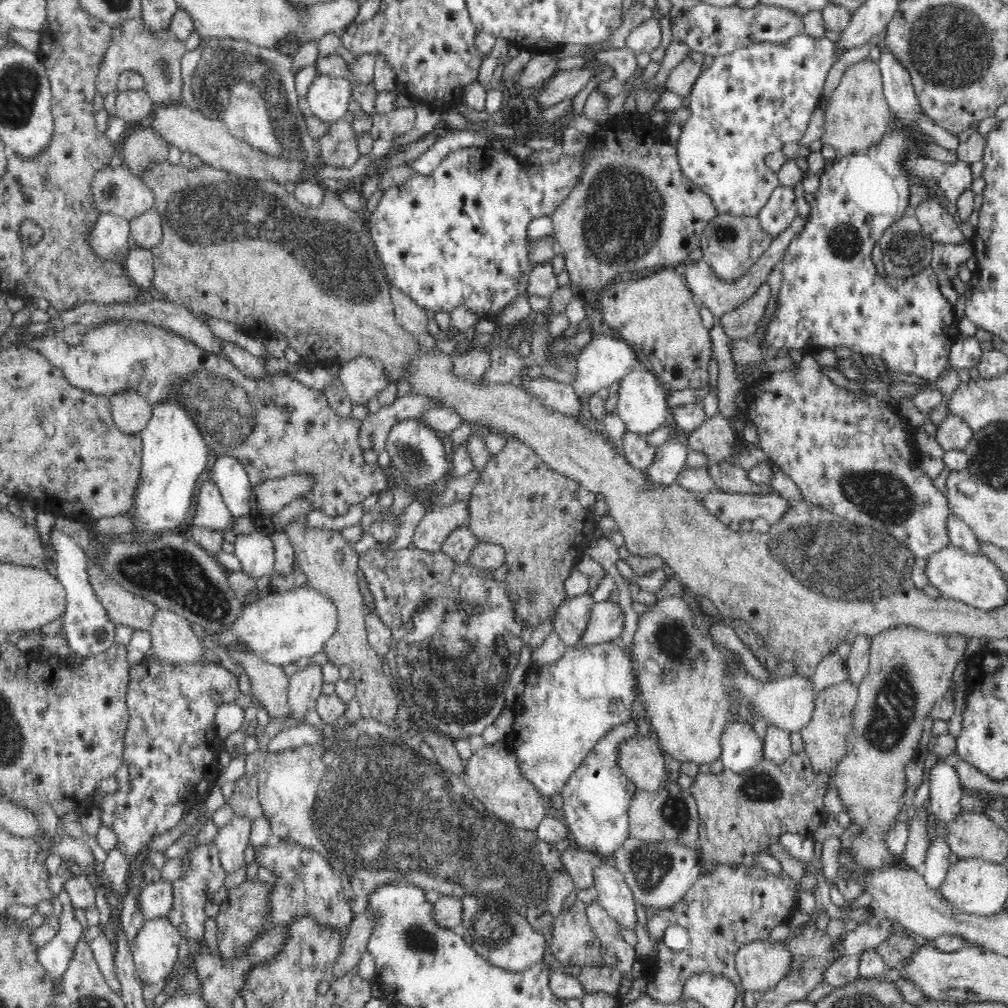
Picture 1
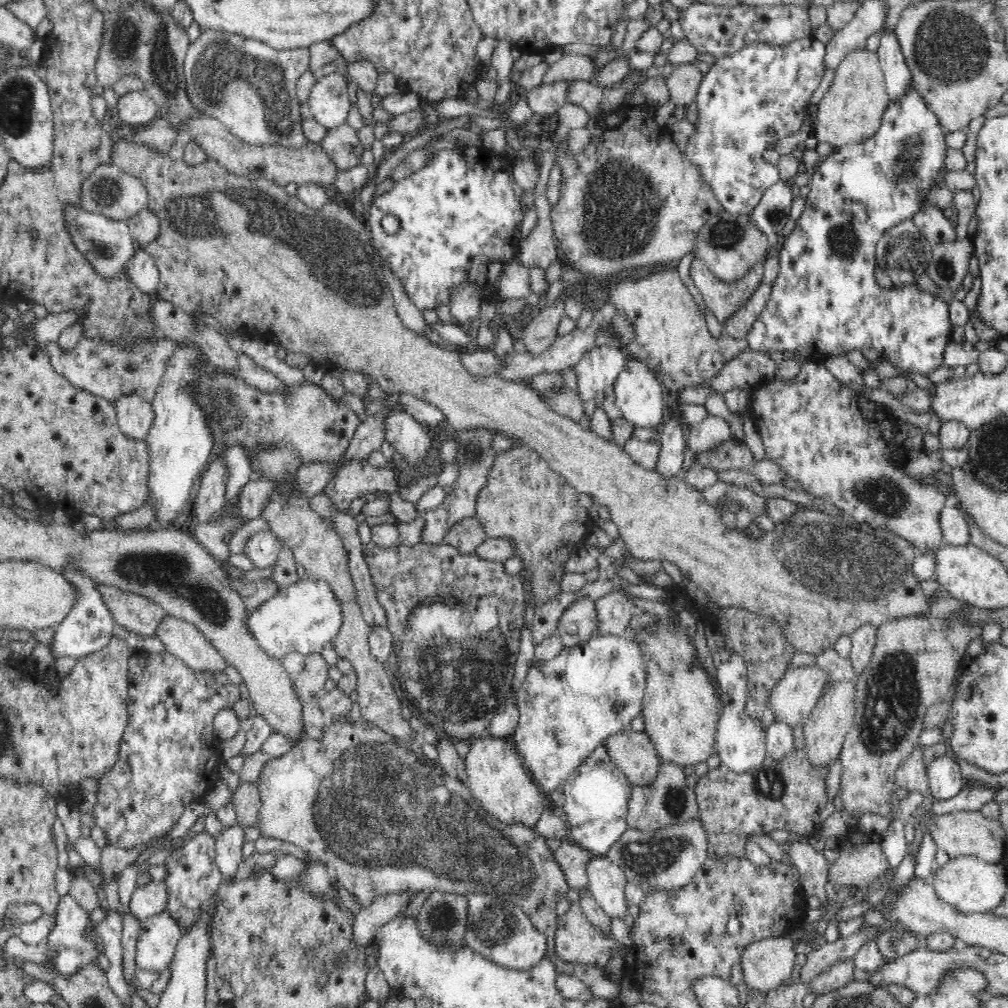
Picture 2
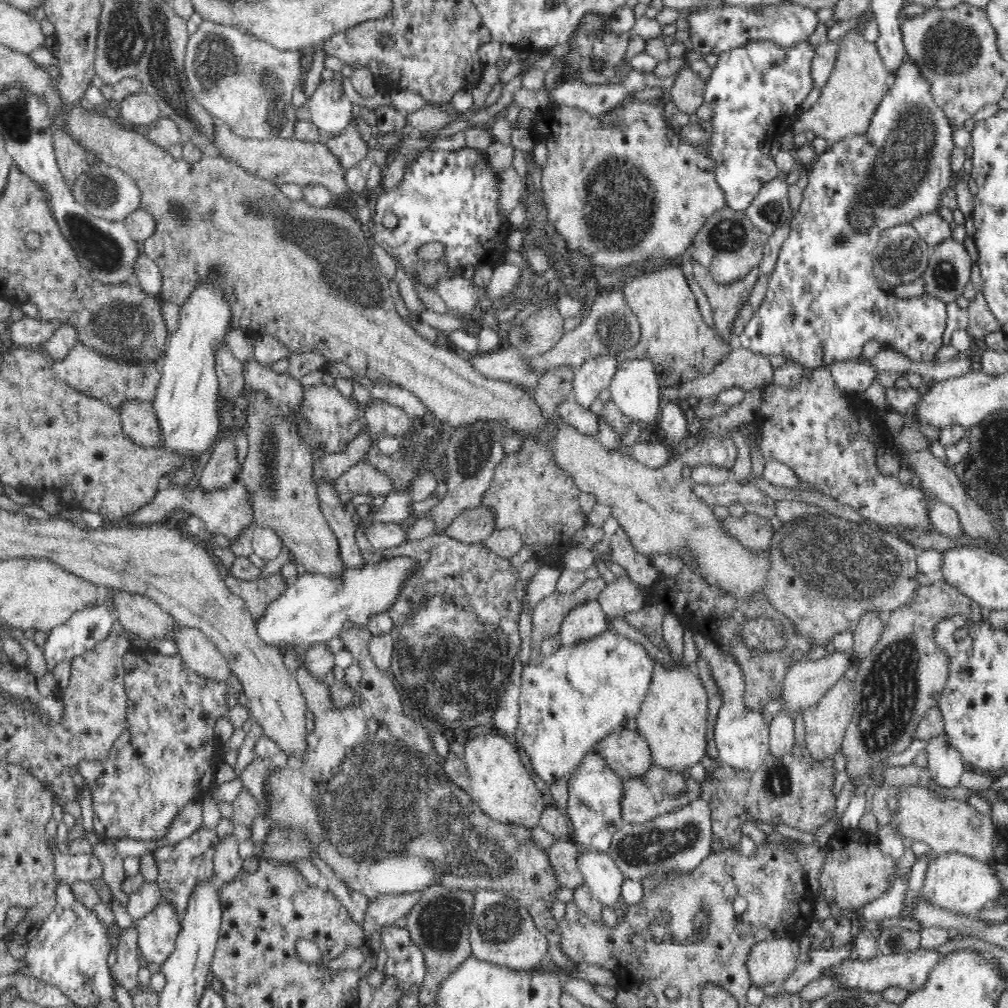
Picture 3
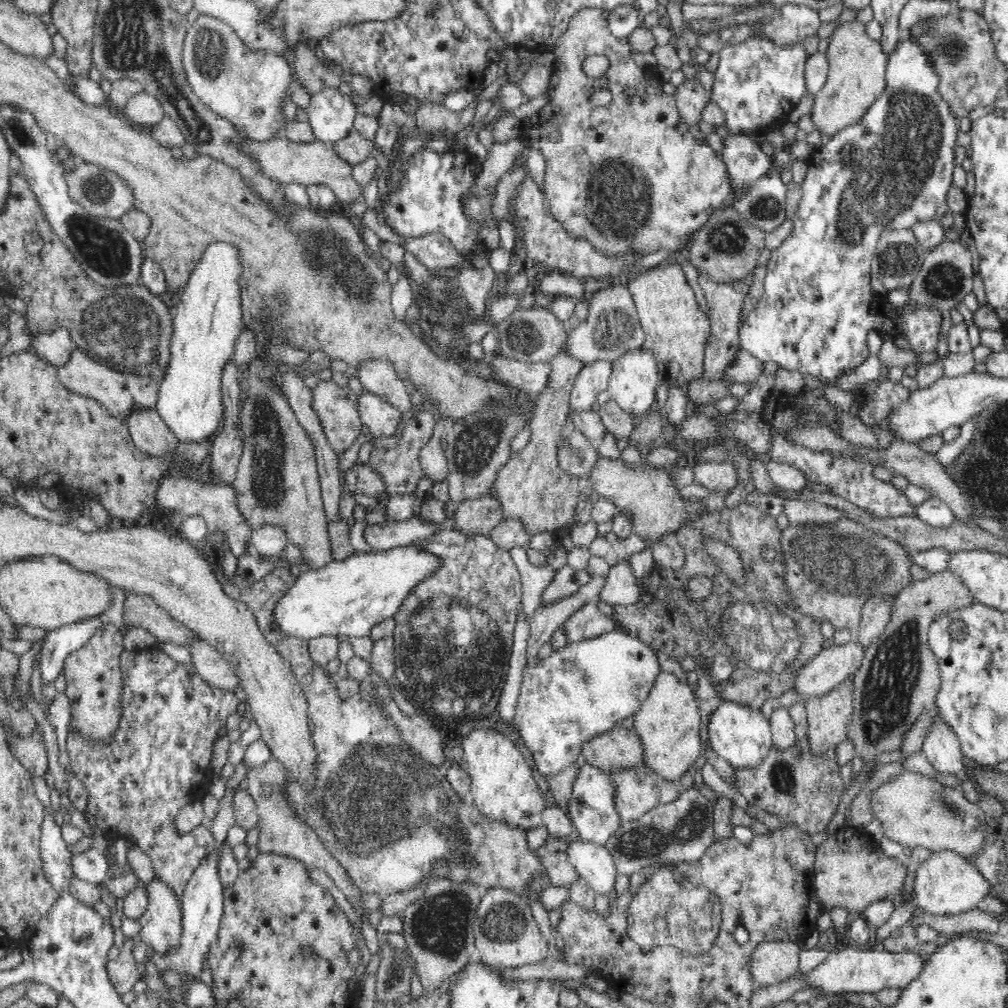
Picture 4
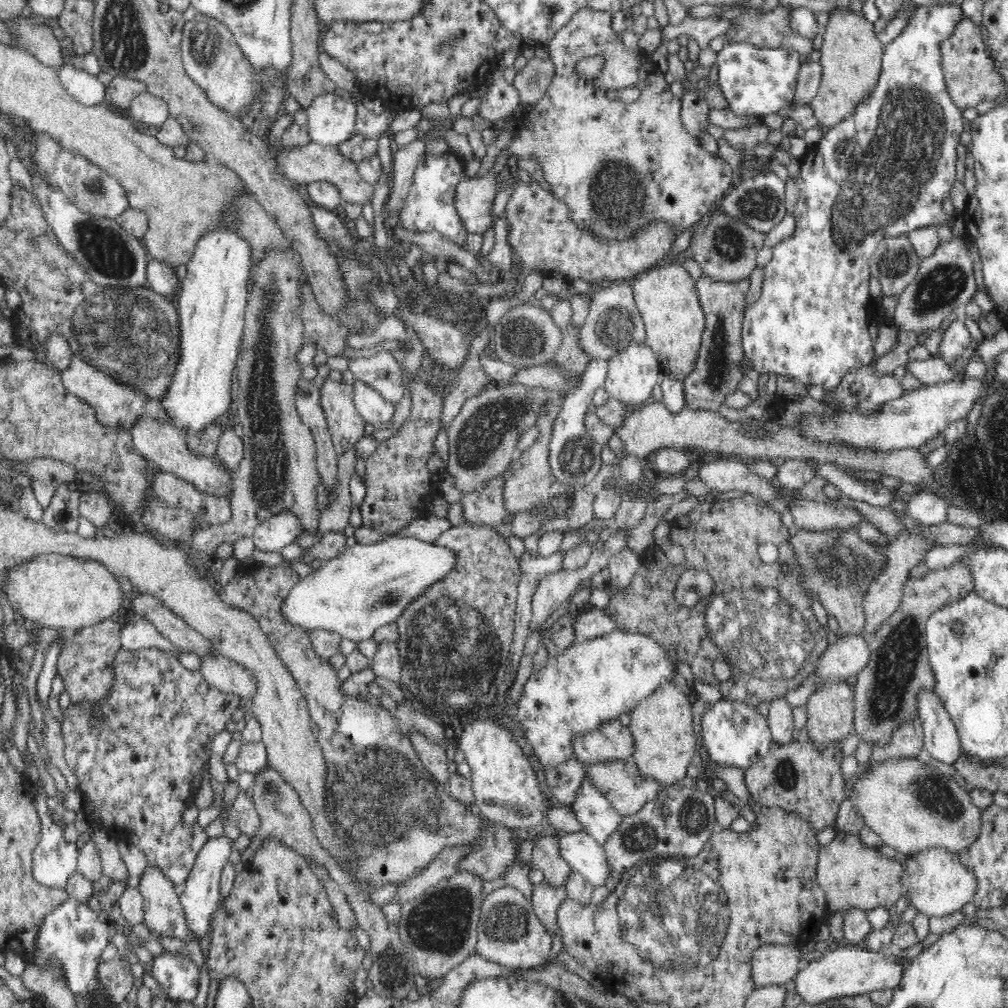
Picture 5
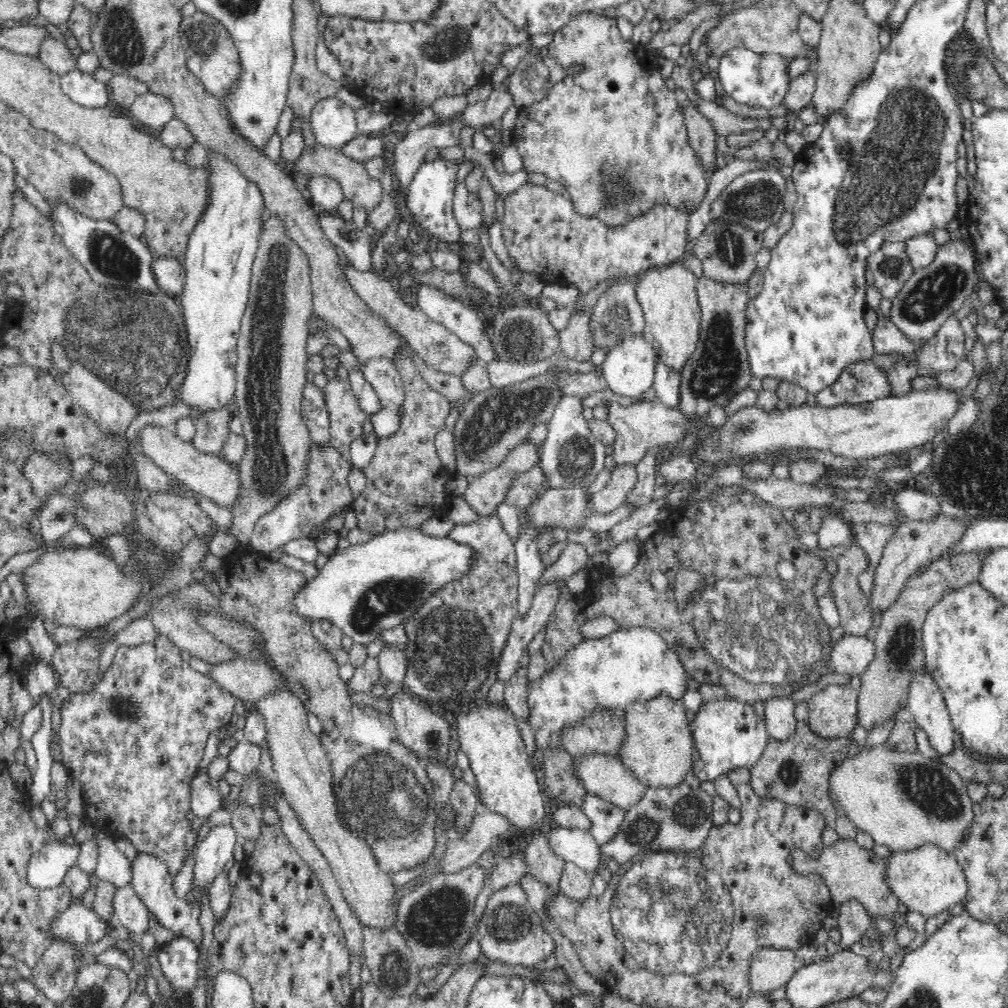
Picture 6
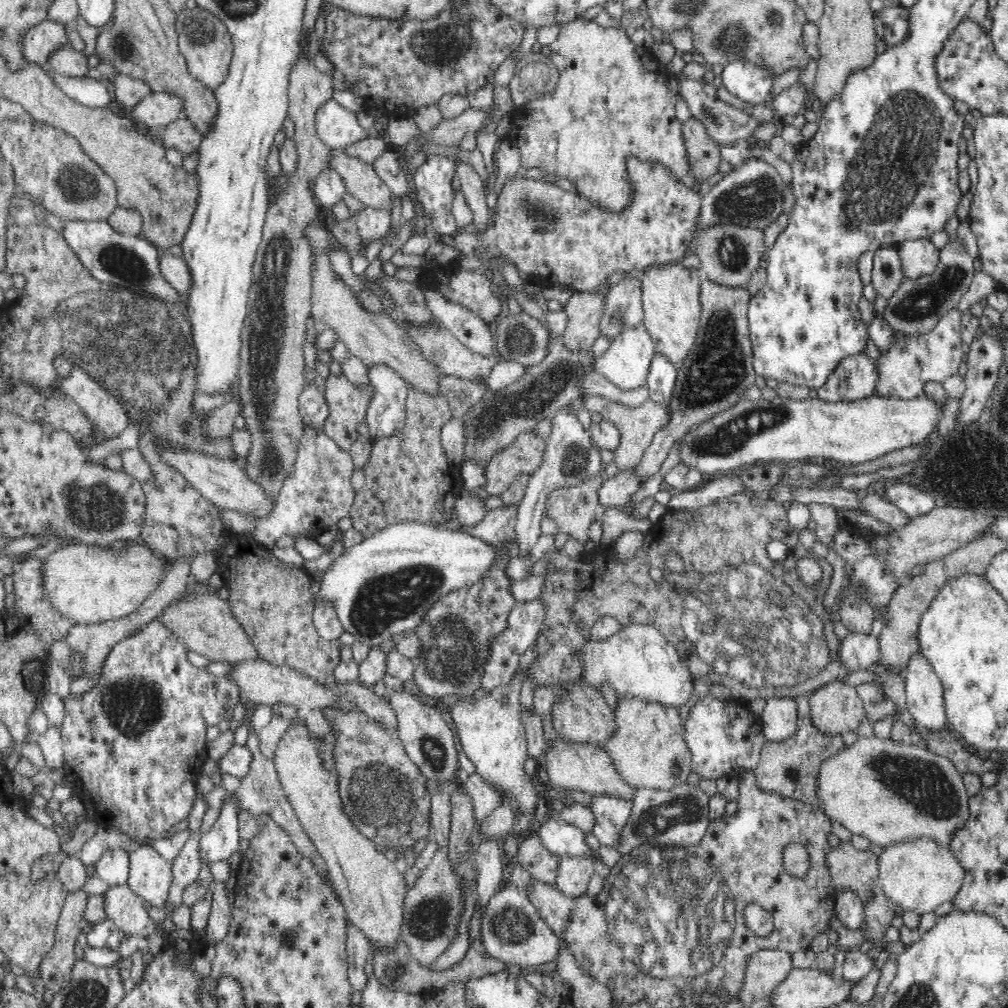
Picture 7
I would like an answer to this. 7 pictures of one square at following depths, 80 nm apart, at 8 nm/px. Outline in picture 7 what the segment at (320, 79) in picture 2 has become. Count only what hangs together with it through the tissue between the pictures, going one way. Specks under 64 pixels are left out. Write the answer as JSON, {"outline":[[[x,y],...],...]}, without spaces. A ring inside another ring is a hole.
{"outline":[[[333,98],[318,108],[314,124],[318,138],[333,150],[342,151],[351,143],[368,137],[368,132],[358,124],[356,113]]]}

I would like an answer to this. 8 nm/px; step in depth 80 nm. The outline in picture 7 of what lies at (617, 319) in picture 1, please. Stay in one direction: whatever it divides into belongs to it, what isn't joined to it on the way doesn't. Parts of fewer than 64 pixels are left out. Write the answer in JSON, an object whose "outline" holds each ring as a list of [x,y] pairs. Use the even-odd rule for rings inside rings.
{"outline":[[[675,262],[646,268],[641,275],[643,325],[654,348],[677,369],[695,345],[701,319],[700,288],[703,275],[696,270],[678,270]]]}

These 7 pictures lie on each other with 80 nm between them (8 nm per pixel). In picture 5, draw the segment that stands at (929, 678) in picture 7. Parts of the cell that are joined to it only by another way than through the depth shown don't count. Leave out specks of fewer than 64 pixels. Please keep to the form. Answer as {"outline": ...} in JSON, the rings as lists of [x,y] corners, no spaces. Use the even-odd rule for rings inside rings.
{"outline":[[[933,692],[918,696],[918,717],[923,724],[924,755],[954,766],[962,756],[959,734],[948,711]]]}

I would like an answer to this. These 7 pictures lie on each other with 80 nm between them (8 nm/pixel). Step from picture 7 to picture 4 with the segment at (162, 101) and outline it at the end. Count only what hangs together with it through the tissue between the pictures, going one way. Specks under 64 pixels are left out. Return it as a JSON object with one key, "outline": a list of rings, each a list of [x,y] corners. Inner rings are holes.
{"outline":[[[146,91],[131,96],[122,108],[131,122],[158,124],[165,116],[160,101]]]}

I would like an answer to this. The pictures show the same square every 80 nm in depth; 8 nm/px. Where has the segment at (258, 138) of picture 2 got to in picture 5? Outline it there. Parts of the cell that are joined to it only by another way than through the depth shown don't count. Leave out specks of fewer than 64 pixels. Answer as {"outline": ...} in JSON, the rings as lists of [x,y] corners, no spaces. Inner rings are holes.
{"outline":[[[196,13],[182,31],[182,64],[186,74],[202,89],[214,106],[239,119],[239,112],[252,102],[263,84],[275,78],[274,68],[256,69],[241,52],[230,29],[218,19]]]}

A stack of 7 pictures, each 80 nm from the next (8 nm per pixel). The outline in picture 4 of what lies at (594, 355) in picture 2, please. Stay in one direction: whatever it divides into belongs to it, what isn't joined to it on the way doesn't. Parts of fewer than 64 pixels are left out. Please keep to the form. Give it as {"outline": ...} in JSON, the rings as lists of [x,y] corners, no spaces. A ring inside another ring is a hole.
{"outline":[[[610,360],[588,362],[580,368],[570,395],[570,406],[574,410],[591,410],[598,394],[606,390],[611,375]]]}

